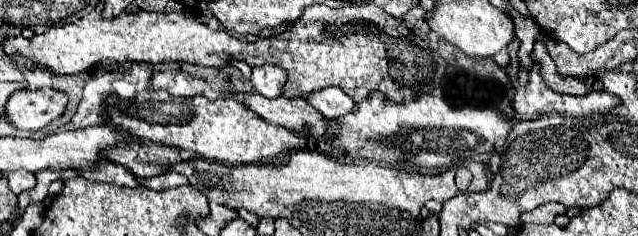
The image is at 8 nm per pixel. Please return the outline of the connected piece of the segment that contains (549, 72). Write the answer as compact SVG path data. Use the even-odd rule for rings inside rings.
M535 42L533 54L537 58L543 82L553 92L559 92L559 94L587 94L587 92L591 92L591 78L563 76L563 74L557 72L555 62L551 60L551 56L547 56L547 50L545 50L543 42Z

